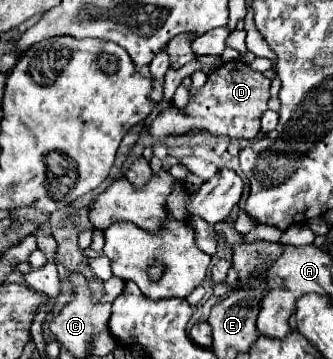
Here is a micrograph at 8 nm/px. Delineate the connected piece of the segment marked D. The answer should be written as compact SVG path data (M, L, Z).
M240 60L218 66L202 88L190 94L186 108L166 106L146 128L152 140L164 142L170 136L184 136L188 132L206 130L214 136L228 136L232 140L254 140L260 134L260 118L268 110L270 80L262 72L254 72Z

